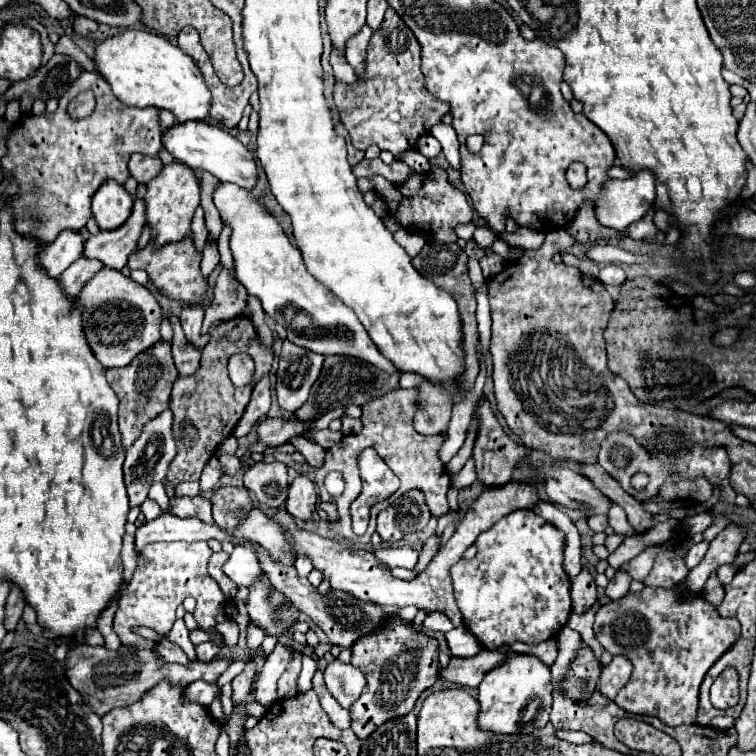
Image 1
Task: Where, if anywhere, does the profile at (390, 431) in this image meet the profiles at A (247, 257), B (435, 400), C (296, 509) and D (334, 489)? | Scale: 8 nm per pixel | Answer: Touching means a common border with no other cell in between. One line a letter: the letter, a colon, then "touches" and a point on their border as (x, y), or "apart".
A: touches (408, 388)
B: touches (413, 418)
C: touches (316, 488)
D: touches (343, 481)

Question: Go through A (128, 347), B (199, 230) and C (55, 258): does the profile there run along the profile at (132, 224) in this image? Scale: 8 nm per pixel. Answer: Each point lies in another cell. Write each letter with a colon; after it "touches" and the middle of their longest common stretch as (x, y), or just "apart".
A: touches (114, 268)
B: apart
C: touches (82, 247)

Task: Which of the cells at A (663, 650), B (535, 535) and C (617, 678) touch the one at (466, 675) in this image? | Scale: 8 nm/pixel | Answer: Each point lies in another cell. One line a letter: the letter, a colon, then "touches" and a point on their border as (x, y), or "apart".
A: apart
B: touches (494, 647)
C: apart

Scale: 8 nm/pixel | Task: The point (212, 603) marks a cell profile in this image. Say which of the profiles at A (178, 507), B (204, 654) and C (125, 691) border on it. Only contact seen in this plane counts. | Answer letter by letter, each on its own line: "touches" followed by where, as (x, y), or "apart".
A: apart
B: touches (215, 643)
C: touches (137, 648)

